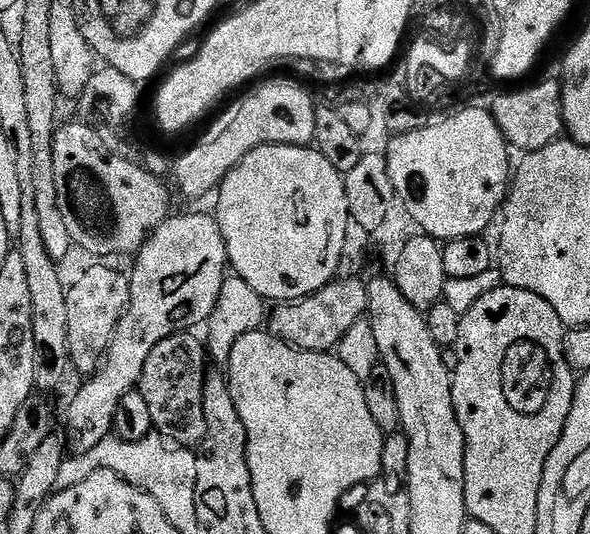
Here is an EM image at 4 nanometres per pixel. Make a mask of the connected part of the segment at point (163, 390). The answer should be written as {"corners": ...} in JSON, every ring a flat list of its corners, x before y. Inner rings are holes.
{"corners":[[183,332,168,336,168,340,160,340,160,344,152,348,136,387,148,403,148,412,152,412,154,430,163,437,174,438,182,448,197,447,206,435,204,380,208,351,203,339,194,334,197,333]]}

